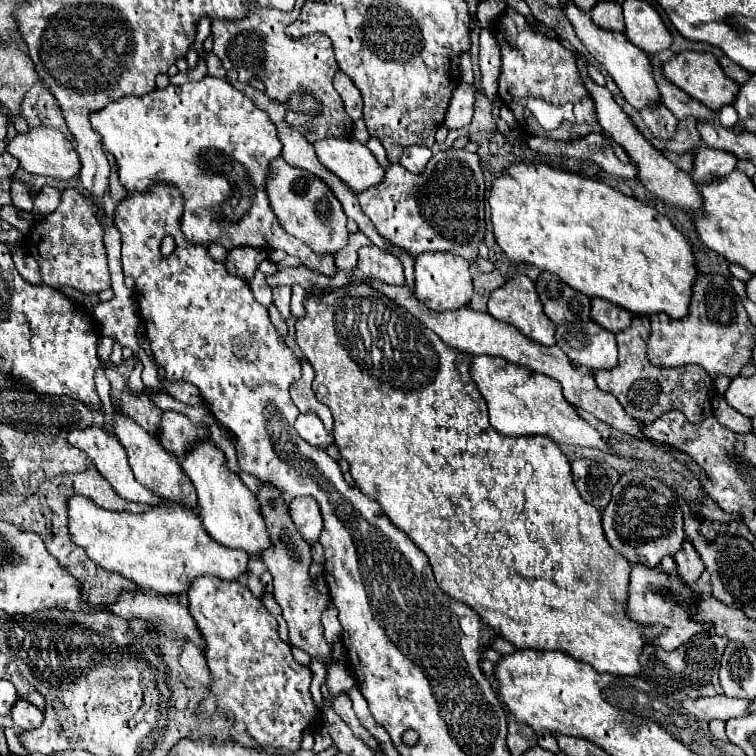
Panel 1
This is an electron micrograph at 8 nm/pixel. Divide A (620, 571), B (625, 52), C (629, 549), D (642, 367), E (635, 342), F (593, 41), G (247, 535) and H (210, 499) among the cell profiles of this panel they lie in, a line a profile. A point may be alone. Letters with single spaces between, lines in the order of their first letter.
A
B F
C
D E
G H

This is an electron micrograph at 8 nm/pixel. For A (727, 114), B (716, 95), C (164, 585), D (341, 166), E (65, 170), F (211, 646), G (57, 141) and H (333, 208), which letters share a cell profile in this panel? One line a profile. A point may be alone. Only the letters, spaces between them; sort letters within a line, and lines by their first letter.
A
B
C
D
E G
F
H

